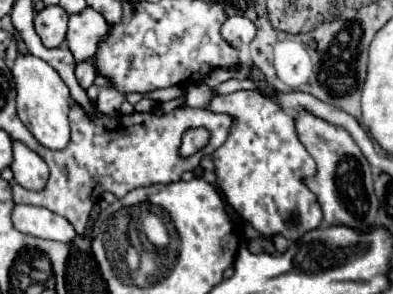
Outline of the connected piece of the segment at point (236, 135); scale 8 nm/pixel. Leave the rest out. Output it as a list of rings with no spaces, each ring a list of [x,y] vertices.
[[[235,91],[229,95],[217,95],[209,103],[209,109],[215,113],[229,113],[235,117],[229,139],[213,153],[215,175],[217,175],[215,185],[225,195],[227,203],[247,223],[251,223],[257,231],[261,231],[267,237],[283,233],[287,239],[299,239],[303,233],[315,229],[323,219],[321,207],[317,197],[303,183],[303,173],[313,173],[315,161],[295,135],[293,115],[285,113],[275,101],[259,95],[257,91]]]

